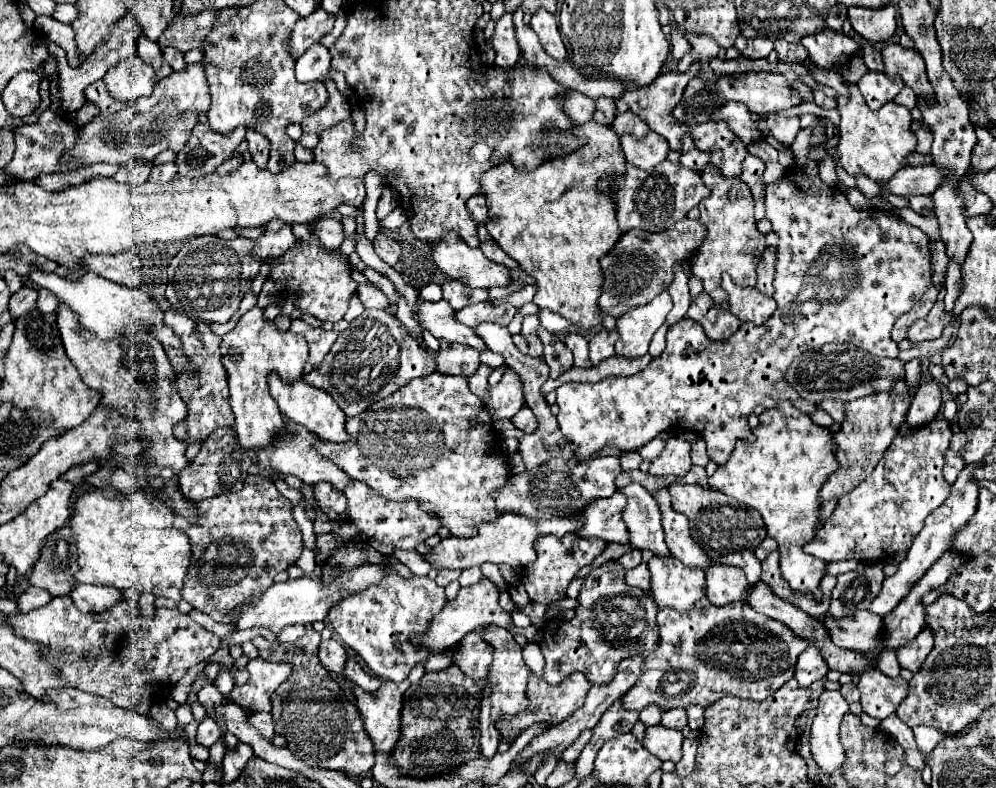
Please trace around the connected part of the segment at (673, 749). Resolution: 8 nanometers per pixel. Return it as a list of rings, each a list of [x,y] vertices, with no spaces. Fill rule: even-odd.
[[[663,725],[647,727],[645,737],[643,737],[643,747],[649,749],[661,761],[667,761],[667,759],[679,761],[683,757],[681,743],[683,743],[683,733],[673,731],[673,729],[665,729]]]

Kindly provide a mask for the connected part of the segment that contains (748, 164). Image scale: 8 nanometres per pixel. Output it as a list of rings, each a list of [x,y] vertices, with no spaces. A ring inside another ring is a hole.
[[[747,155],[743,161],[743,173],[741,179],[749,185],[753,199],[755,199],[755,219],[763,219],[765,217],[765,183],[763,183],[763,171],[765,171],[765,163],[755,157],[755,155]]]

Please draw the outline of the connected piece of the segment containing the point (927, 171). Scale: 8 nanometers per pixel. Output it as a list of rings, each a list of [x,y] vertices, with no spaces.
[[[923,165],[923,167],[905,167],[899,169],[885,185],[879,183],[881,189],[895,193],[895,195],[929,195],[933,193],[943,177],[949,175],[949,171],[939,171],[935,165]]]

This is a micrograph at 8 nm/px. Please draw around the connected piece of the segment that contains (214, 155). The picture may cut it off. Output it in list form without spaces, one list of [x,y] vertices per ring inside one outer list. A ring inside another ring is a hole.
[[[197,123],[191,139],[177,153],[177,175],[197,179],[213,173],[223,161],[233,157],[235,149],[245,139],[245,131],[247,129],[241,127],[233,135],[225,137],[221,133],[213,133],[207,123]]]

